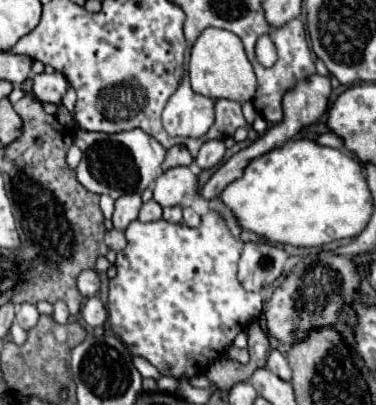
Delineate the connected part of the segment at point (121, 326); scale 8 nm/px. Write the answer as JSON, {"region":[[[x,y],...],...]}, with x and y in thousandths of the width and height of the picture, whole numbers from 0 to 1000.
{"region":[[[577,523],[535,533],[529,563],[492,553],[455,553],[444,543],[418,548],[348,548],[332,568],[338,607],[311,622],[311,686],[290,691],[285,770],[290,805],[311,835],[322,835],[354,879],[396,889],[434,928],[513,933],[545,914],[556,894],[582,884],[620,835],[646,820],[668,790],[699,765],[699,731],[657,721],[630,691],[630,647],[646,617],[646,598],[625,593]]]}

